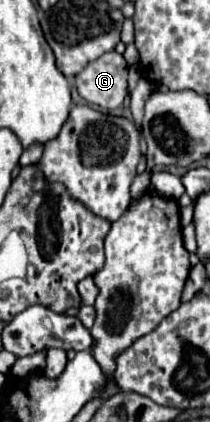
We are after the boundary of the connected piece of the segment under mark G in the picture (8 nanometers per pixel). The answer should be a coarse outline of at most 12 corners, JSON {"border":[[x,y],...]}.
{"border":[[109,51],[75,75],[87,103],[117,109],[127,61]]}

